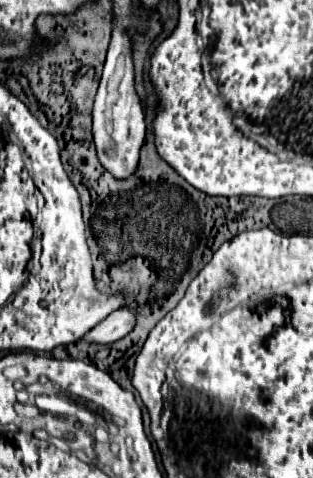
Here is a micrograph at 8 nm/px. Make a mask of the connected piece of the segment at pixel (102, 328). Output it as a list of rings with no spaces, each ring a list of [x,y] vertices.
[[[117,309],[109,317],[105,317],[101,323],[97,323],[91,331],[83,335],[83,341],[87,343],[115,343],[121,337],[125,337],[135,325],[135,315],[131,309]]]

